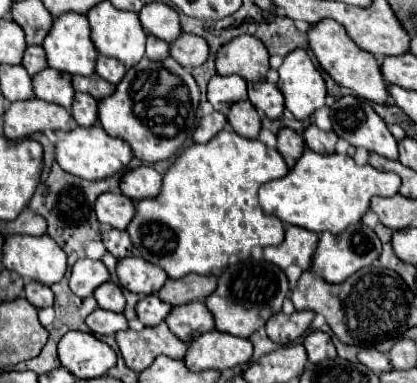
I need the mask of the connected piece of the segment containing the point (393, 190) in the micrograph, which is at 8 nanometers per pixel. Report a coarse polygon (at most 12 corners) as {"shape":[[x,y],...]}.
{"shape":[[305,149],[259,189],[267,215],[343,233],[401,179]]}

